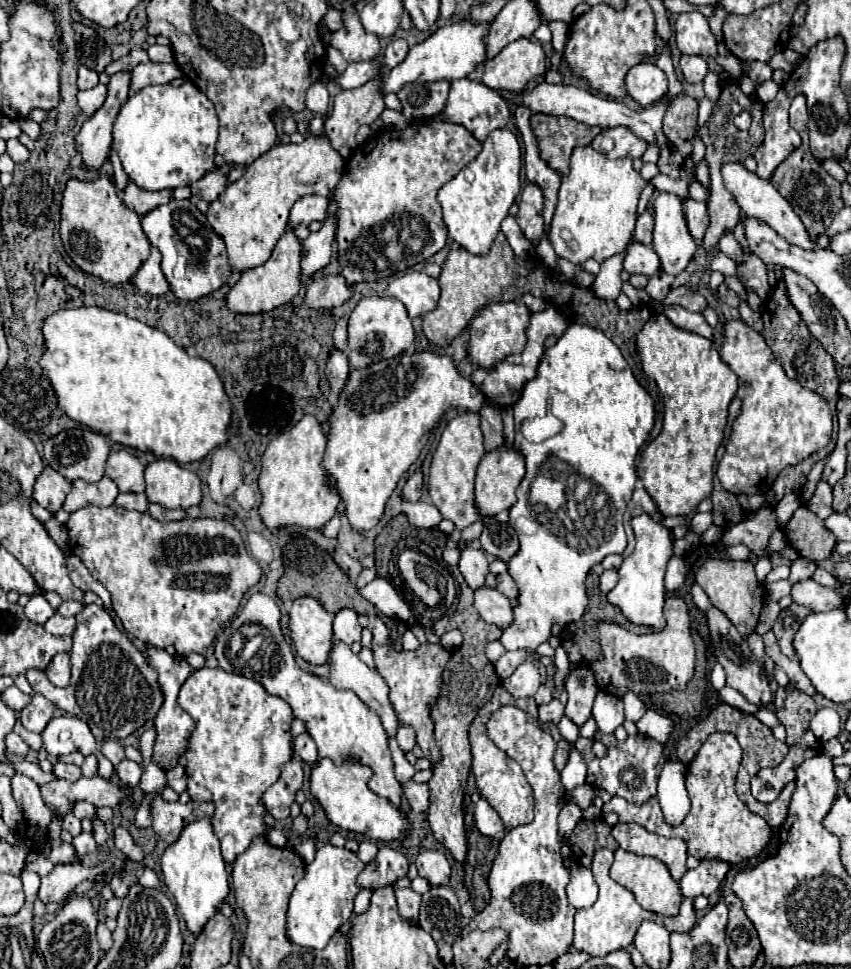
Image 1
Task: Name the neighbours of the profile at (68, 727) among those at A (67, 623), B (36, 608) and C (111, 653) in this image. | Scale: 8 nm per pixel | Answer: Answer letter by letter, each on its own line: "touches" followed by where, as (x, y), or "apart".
A: apart
B: apart
C: touches (84, 722)

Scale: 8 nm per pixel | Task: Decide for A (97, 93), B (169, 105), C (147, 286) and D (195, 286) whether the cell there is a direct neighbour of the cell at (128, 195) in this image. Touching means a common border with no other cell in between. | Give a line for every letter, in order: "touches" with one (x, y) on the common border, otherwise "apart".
A: apart
B: touches (146, 188)
C: apart
D: touches (154, 207)

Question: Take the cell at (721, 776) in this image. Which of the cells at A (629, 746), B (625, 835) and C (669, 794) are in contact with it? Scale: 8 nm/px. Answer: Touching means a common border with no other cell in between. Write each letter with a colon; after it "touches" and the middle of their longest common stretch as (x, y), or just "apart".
A: touches (633, 802)
B: touches (657, 834)
C: touches (689, 808)

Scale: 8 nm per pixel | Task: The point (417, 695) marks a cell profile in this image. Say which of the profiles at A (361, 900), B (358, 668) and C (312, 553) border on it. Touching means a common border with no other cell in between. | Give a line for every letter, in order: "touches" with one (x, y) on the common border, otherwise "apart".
A: apart
B: touches (388, 695)
C: touches (367, 614)

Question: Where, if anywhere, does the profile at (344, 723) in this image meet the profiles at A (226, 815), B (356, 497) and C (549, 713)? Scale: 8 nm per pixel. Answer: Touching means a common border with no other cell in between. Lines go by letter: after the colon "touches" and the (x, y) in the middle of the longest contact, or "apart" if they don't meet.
A: touches (262, 686)
B: apart
C: apart

